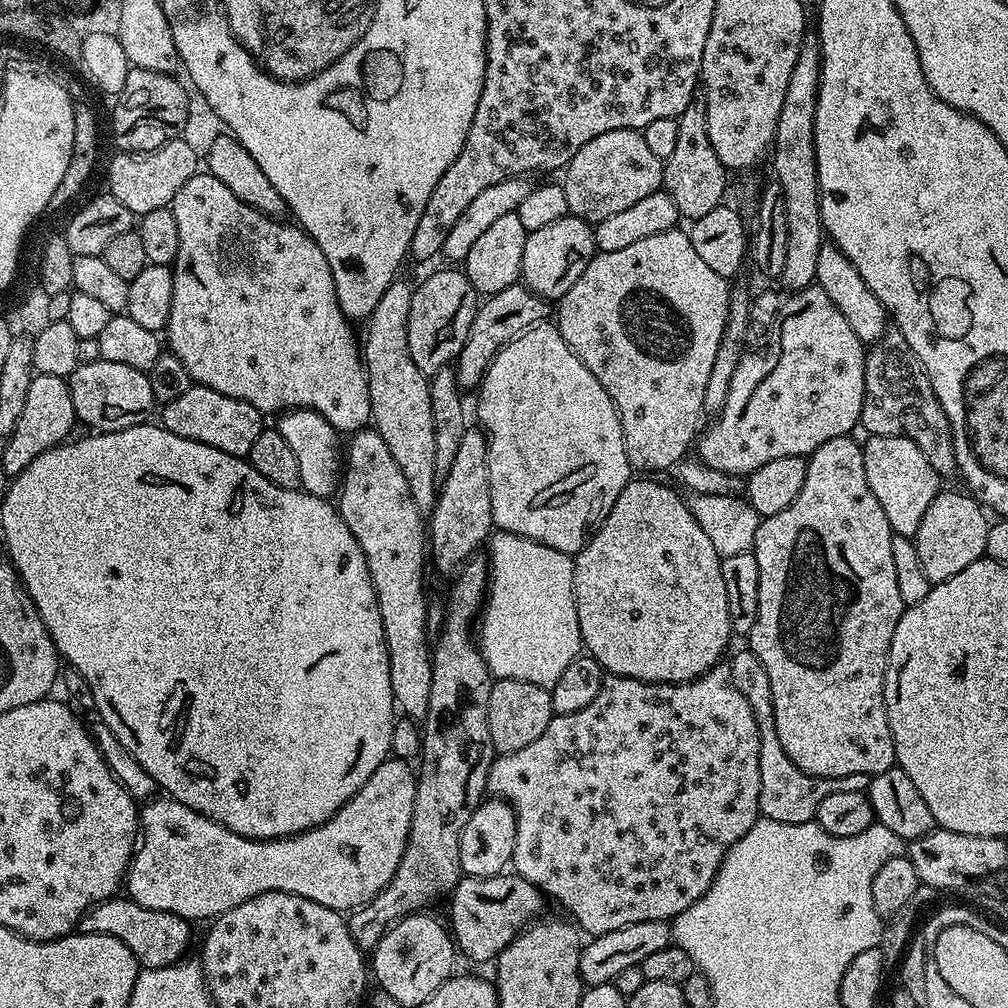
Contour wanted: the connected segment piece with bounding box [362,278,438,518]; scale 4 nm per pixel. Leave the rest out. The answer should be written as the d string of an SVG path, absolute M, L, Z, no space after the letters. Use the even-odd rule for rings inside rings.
M397 278L393 280L390 286L386 286L386 294L382 294L382 298L378 298L378 306L374 306L374 310L370 313L366 323L362 328L362 359L364 361L364 370L368 374L368 389L370 390L370 406L372 407L371 423L374 425L374 430L382 438L382 442L386 442L386 450L390 450L390 454L394 454L394 462L398 462L398 468L402 470L407 478L407 486L410 487L410 494L413 495L414 506L418 507L420 516L425 518L431 517L433 506L436 504L436 493L438 486L438 477L434 470L434 422L433 412L430 410L430 382L427 375L418 370L418 366L414 365L414 360L410 355L409 348L409 314L410 302L412 301L413 287L411 283L402 282L403 279Z

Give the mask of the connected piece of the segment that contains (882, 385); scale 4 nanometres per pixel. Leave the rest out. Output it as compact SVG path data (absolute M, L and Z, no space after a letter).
M895 326L889 327L880 340L867 345L864 353L864 405L859 427L865 428L868 436L910 438L910 442L926 454L937 476L957 475L950 422L930 386L924 365Z

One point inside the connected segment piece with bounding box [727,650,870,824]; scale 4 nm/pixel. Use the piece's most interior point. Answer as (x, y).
(787, 794)

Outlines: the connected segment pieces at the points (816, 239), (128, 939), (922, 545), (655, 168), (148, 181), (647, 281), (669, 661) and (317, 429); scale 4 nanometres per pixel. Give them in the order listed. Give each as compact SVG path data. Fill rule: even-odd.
M816 34L804 37L804 45L800 48L798 62L794 62L794 70L790 70L790 82L786 85L786 98L782 101L782 114L778 114L776 139L770 149L770 161L776 171L775 183L782 190L782 198L786 206L786 262L782 265L782 274L778 278L781 289L788 288L789 293L801 292L803 288L812 288L818 268L818 250L826 236L820 217L820 195L818 194L818 170L816 169L816 147L814 146L814 114L818 102L818 86L820 85L820 38Z
M113 898L96 904L80 919L80 932L101 932L125 944L144 968L165 968L177 963L192 940L189 921L162 910L143 908L127 898Z
M941 490L937 492L934 502L930 502L930 506L926 506L926 514L922 514L922 522L918 522L918 530L914 537L914 543L918 550L918 562L922 562L922 570L933 585L946 582L946 578L954 578L954 574L966 570L966 566L970 566L970 562L981 559L986 550L989 517L984 517L985 509L975 496L964 490L959 491Z
M619 128L598 134L598 138L590 138L590 142L586 142L586 146L574 154L562 175L569 213L595 222L622 214L622 210L635 206L641 198L646 198L646 194L661 191L664 161L651 152L650 146L646 146L643 131Z
M183 138L166 142L153 152L117 151L115 155L116 157L108 164L107 191L114 198L118 198L118 202L122 202L122 206L126 206L126 210L130 210L133 217L136 218L150 214L150 210L169 207L172 199L178 194L178 190L182 190L182 186L186 186L186 182L190 182L190 178L198 171L198 165L196 165L198 154L194 150L190 150L190 146Z
M673 230L662 234L650 234L650 238L641 238L639 242L633 242L631 246L625 246L623 250L597 251L592 261L586 266L586 270L582 270L578 282L574 282L574 286L570 286L570 290L566 290L564 297L558 301L560 313L554 316L554 323L559 328L564 341L570 346L572 353L583 362L586 370L590 370L590 374L594 374L594 378L598 378L606 394L610 394L616 412L620 416L626 458L635 471L636 468L640 471L637 473L660 474L656 472L664 472L667 468L675 469L689 455L688 447L691 444L693 447L702 428L700 416L702 417L704 412L706 381L710 379L710 370L714 367L714 358L718 354L718 342L722 342L722 330L726 330L731 297L732 288L729 281L722 274L714 274L714 270L710 270L710 266L702 262L702 257L694 251L687 231Z
M632 478L628 485L618 494L614 506L610 506L610 514L602 522L581 552L575 553L572 573L574 574L574 598L580 638L587 655L593 656L600 663L605 673L614 676L625 676L635 680L645 680L651 684L685 684L697 680L705 672L709 672L715 664L721 663L724 651L727 653L728 639L733 639L732 623L730 622L730 606L726 606L726 585L722 582L722 557L714 550L714 542L706 538L706 530L698 526L694 514L687 506L685 497L680 497L672 488L659 484L656 478Z
M294 408L279 417L278 430L298 461L300 488L312 496L332 498L342 483L342 436L322 414L309 408Z

